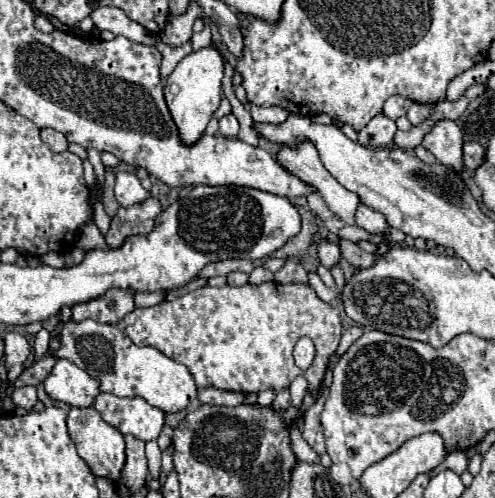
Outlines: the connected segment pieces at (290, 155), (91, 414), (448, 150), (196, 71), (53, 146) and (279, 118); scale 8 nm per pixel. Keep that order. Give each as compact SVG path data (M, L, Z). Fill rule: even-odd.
M304 142L296 148L282 146L278 152L278 162L302 182L314 186L338 218L342 218L346 224L354 224L354 212L360 206L360 196L356 196L356 192L348 192L348 188L344 188L322 166L318 150L312 142Z
M70 408L68 432L78 448L78 454L88 462L88 466L94 470L94 474L102 476L106 480L118 482L126 454L124 454L124 438L116 428L110 426L108 422L104 422L102 416L94 408Z
M452 120L434 122L432 130L424 136L422 146L430 150L440 164L452 166L456 172L464 170L462 164L462 130Z
M214 46L190 52L186 58L178 62L174 72L168 76L164 96L184 144L194 144L204 134L214 110L222 100L222 76L224 76L224 56Z
M44 128L44 130L40 130L40 138L44 140L44 144L48 144L48 148L52 152L66 152L68 150L68 140L62 132L56 132L52 128Z
M251 104L250 114L256 123L280 124L286 120L284 110L280 106L257 106Z

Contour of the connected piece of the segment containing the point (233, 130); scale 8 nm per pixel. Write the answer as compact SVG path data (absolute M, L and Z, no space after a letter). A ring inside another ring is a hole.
M234 114L220 118L220 132L228 138L234 138L238 134L238 120L234 118Z

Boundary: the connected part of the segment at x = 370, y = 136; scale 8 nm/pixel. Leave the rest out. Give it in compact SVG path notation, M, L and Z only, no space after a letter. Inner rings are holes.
M376 114L362 130L358 130L358 142L366 148L380 148L390 146L396 132L394 120L388 120L382 114Z

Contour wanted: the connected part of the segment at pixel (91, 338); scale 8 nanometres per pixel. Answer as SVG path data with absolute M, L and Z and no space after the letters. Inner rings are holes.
M94 320L66 322L62 324L62 346L56 352L58 358L72 360L76 366L86 370L92 378L100 380L102 392L116 396L142 396L148 404L160 408L166 414L184 410L192 400L198 398L198 388L190 370L164 356L152 346L136 346L126 334L112 324L100 324Z

